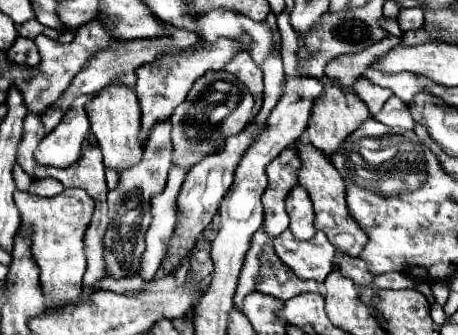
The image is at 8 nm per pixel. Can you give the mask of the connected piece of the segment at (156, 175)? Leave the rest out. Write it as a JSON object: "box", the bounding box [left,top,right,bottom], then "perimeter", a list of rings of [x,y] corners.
{"box":[104,121,172,279],"perimeter":[[[162,121],[154,125],[148,143],[146,153],[142,155],[142,161],[134,165],[134,169],[126,169],[126,173],[120,173],[118,187],[108,191],[108,209],[110,209],[110,225],[104,237],[106,245],[106,275],[114,279],[124,279],[134,275],[140,269],[140,257],[144,249],[144,237],[146,229],[150,227],[150,197],[154,193],[162,193],[166,187],[166,177],[172,157],[172,141],[170,141],[170,121]]]}

